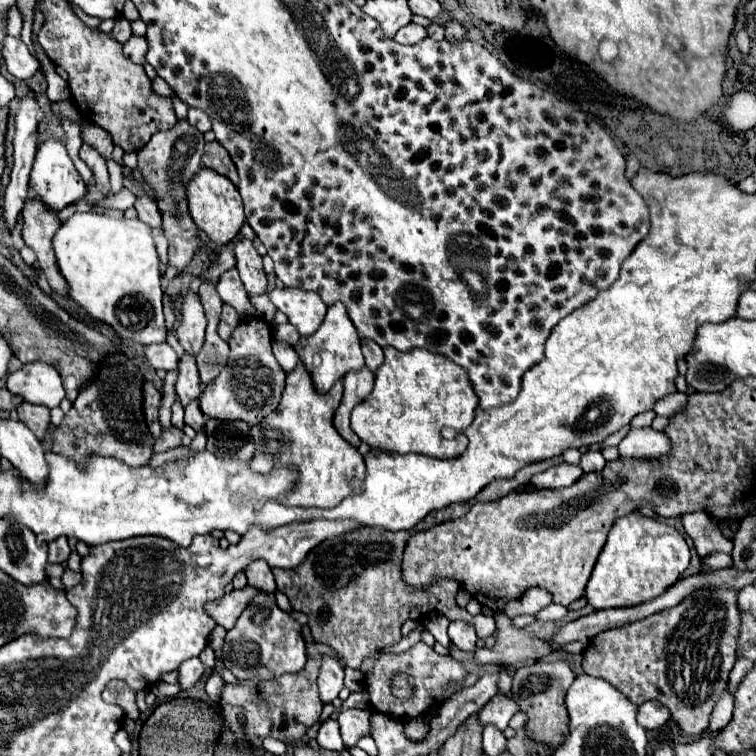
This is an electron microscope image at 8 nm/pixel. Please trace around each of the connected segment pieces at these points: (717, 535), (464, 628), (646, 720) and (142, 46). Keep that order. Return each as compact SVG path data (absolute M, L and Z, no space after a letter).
M706 512L684 514L682 524L686 528L686 534L694 540L694 546L696 546L700 558L713 552L731 554L733 542L721 535L720 528L708 518Z
M462 620L450 622L448 636L450 636L452 644L456 644L460 650L466 650L466 652L474 652L476 650L478 636L476 636L476 630L468 622L462 622Z
M656 700L644 702L644 704L638 708L638 722L640 722L646 730L660 728L660 726L664 726L668 720L670 720L670 712L666 712L666 710L662 708L662 704L656 702Z
M132 36L126 44L124 44L124 54L128 60L136 62L136 64L144 64L144 54L146 54L146 40L140 36Z

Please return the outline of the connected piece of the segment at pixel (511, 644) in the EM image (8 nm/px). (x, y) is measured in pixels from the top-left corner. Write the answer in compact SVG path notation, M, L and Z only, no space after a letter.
M502 612L494 614L496 626L498 626L498 638L496 646L492 650L488 648L478 648L474 652L474 664L496 664L496 666L506 666L506 664L520 664L524 660L538 660L542 656L548 656L548 648L542 640L528 636L522 628L512 626L510 618L504 616Z

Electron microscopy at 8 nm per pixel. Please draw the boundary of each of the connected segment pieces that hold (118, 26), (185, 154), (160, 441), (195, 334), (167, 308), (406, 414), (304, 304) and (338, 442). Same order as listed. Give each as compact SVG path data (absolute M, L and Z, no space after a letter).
M116 18L116 24L114 24L114 30L112 30L112 36L118 40L118 42L126 42L130 36L132 36L132 28L130 28L130 22L126 18Z
M186 120L176 122L174 128L156 132L150 142L140 148L138 152L138 168L144 176L144 180L154 188L158 208L164 218L164 232L170 242L170 256L168 256L168 266L174 266L178 274L190 264L198 244L196 244L196 224L190 218L188 212L188 200L184 194L184 184L198 172L200 168L200 158L204 154L204 136L192 128Z
M176 426L164 428L162 436L156 438L156 442L154 442L154 452L166 452L170 448L182 446L182 436L184 436L182 428L176 428Z
M186 292L182 300L182 320L176 328L178 342L188 354L198 354L204 342L204 330L206 330L206 314L202 300L198 292Z
M163 290L163 306L164 306L164 316L165 316L165 324L166 329L169 331L173 330L173 325L175 322L175 315L172 308L172 305L169 301L166 290Z
M384 348L384 356L386 360L376 372L374 390L370 392L368 398L364 398L352 410L352 430L360 436L360 440L368 442L370 448L382 448L382 450L398 452L398 454L416 452L416 454L426 454L434 458L460 456L468 446L468 438L464 434L456 434L452 440L446 440L442 438L440 432L446 426L462 432L474 420L478 400L476 400L476 392L472 392L472 382L468 382L468 374L464 372L464 368L460 368L460 364L458 366L452 364L452 360L448 360L446 356L440 356L422 348L414 348L410 352Z
M272 288L266 290L272 304L284 312L302 336L314 334L324 322L328 306L320 300L318 292L304 292L300 288Z
M298 362L296 368L286 374L286 388L278 410L250 428L256 444L256 454L252 460L252 468L256 472L268 474L272 468L286 464L296 466L300 472L294 492L282 498L286 506L334 508L352 492L348 482L352 478L364 478L364 458L360 450L346 442L332 422L342 400L342 390L342 380L338 380L330 392L318 392L316 386L312 386L310 372L302 362Z

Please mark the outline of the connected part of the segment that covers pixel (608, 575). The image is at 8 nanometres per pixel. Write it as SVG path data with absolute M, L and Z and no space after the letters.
M632 512L616 520L612 526L584 596L596 610L636 606L654 600L674 582L678 582L688 564L690 548L676 528L668 526L664 520L646 518L640 512Z

